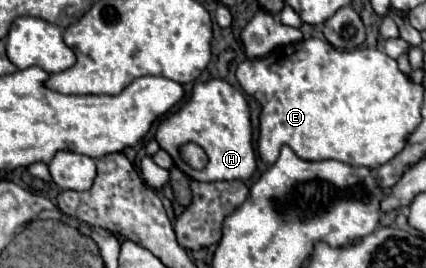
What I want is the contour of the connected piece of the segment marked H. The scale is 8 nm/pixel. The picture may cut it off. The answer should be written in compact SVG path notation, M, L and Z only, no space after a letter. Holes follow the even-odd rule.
M209 80L203 84L195 84L191 98L187 104L165 118L155 134L159 146L169 152L175 166L181 168L189 178L199 182L217 182L217 180L243 180L247 182L257 168L255 150L251 144L251 120L249 120L249 106L243 94L227 84L225 80ZM183 144L197 144L205 150L209 162L203 170L193 170L181 156L179 148Z

